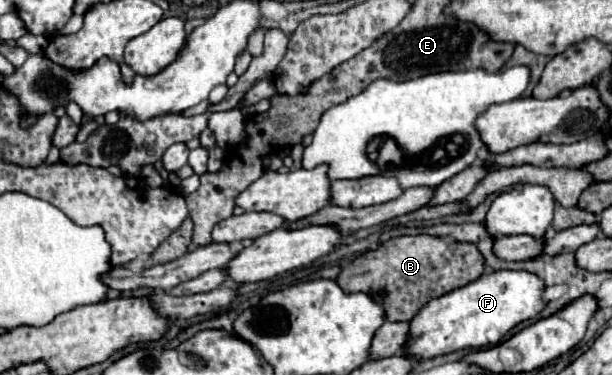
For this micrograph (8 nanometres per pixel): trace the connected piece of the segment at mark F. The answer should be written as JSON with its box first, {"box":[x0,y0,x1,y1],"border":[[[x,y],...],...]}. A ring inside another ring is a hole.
{"box":[403,271,543,359],"border":[[[493,271],[487,275],[481,275],[477,281],[471,281],[469,285],[455,289],[453,293],[441,295],[433,301],[429,301],[411,321],[409,321],[409,339],[403,345],[403,355],[411,355],[413,359],[431,359],[437,355],[453,353],[459,349],[481,349],[497,345],[503,335],[513,329],[517,323],[527,321],[541,313],[543,309],[543,281],[537,275],[531,275],[527,271]]]}

